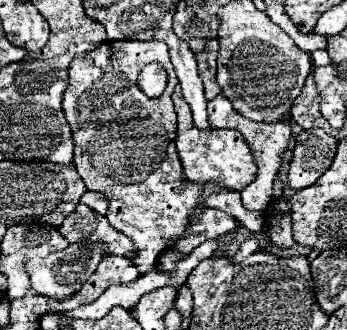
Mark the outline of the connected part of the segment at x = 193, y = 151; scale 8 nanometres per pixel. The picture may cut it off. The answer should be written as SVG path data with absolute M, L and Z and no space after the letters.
M180 86L174 88L172 100L174 100L176 114L178 114L176 148L178 148L178 156L184 166L186 178L194 180L194 182L204 182L204 184L220 182L220 186L224 186L228 190L236 190L236 192L240 192L248 182L252 182L256 164L252 160L252 154L250 154L250 148L248 148L244 136L234 130L198 130L192 122L190 108L180 92Z

